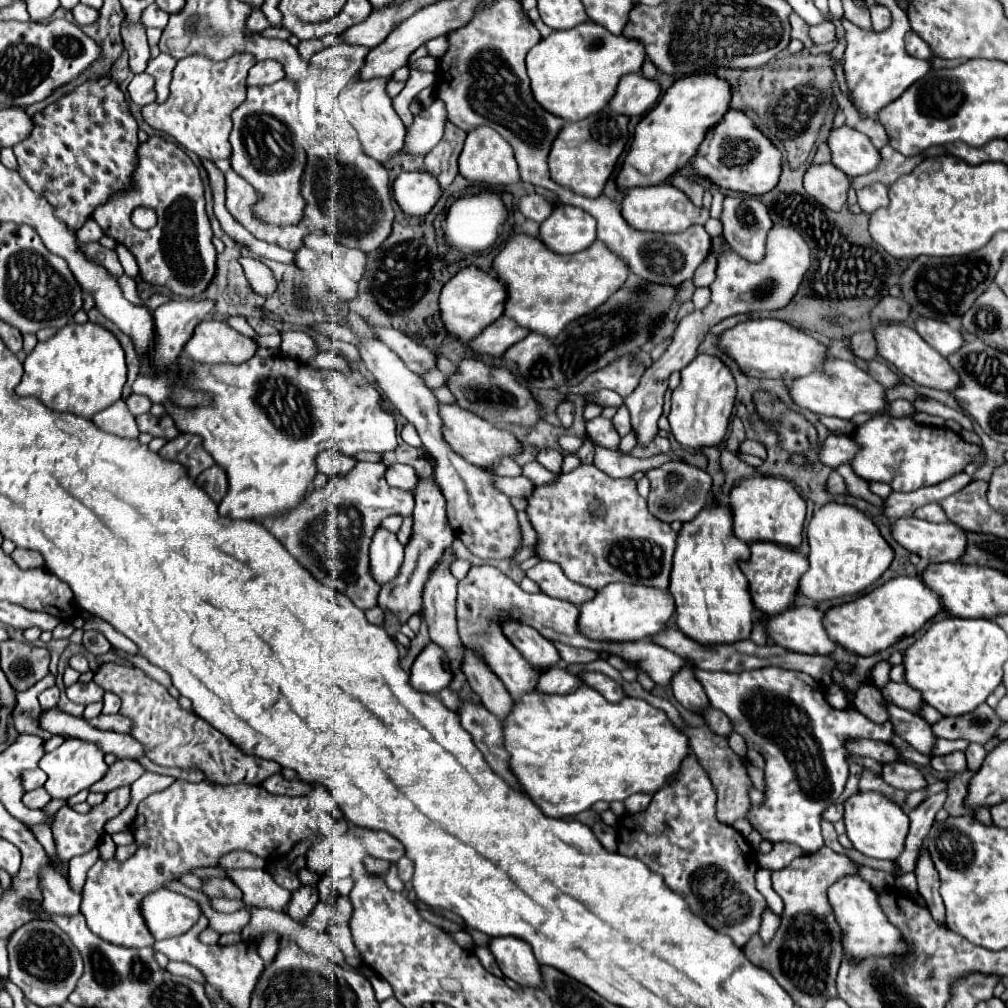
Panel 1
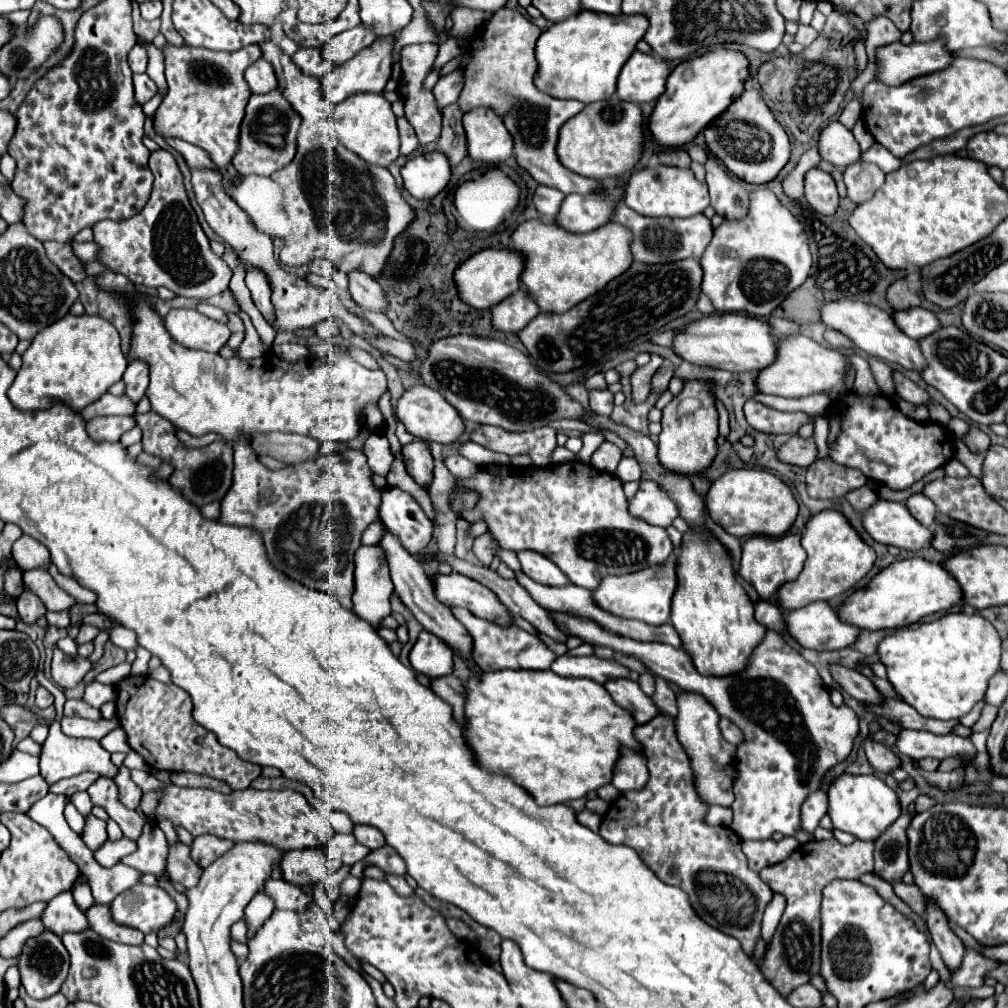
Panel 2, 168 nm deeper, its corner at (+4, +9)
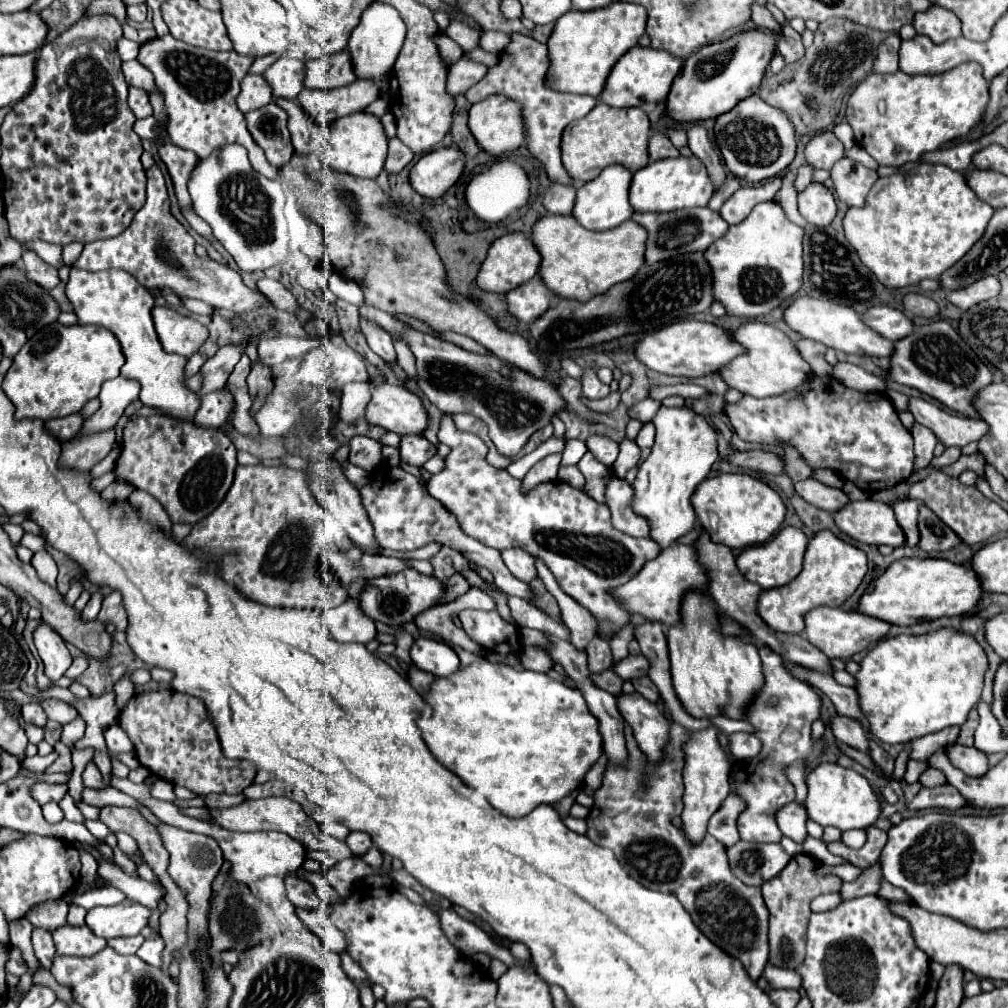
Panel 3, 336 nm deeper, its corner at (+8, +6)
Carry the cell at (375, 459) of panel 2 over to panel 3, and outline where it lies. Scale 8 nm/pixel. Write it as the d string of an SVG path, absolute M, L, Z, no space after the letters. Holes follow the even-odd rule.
M364 435L352 437L350 439L350 457L348 457L348 461L366 469L368 473L372 473L372 469L376 469L376 465L382 465L380 443L370 439L370 437L364 437Z

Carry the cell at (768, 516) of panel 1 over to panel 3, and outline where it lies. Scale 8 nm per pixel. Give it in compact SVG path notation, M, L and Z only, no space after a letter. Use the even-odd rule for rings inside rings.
M724 473L702 481L690 501L698 523L710 539L730 549L744 549L768 541L774 533L778 533L786 515L786 507L772 487L750 475L738 473Z

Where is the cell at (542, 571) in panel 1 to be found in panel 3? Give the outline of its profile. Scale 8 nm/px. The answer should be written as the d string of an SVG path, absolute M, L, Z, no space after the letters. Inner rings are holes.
M510 547L502 551L502 561L504 565L510 569L510 573L524 581L530 583L536 577L536 567L534 567L534 557L530 553L526 553L524 549L518 547Z

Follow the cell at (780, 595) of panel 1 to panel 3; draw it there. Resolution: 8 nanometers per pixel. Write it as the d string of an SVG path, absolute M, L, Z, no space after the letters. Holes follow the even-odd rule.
M784 527L778 535L774 535L764 545L754 545L744 549L738 555L736 565L740 571L744 571L744 575L750 581L756 581L762 589L782 587L782 585L788 585L802 571L802 557L804 557L806 545L808 545L808 537L798 527Z

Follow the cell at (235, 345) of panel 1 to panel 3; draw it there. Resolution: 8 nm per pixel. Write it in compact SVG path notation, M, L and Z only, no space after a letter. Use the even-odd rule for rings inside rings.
M156 305L152 309L154 329L158 333L158 339L168 353L176 353L182 357L190 357L198 351L198 347L208 337L208 331L198 321L178 313L176 309L164 305Z

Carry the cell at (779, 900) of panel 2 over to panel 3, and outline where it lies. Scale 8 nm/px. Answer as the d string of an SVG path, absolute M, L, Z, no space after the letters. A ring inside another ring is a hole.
M766 965L764 977L770 981L770 987L788 987L788 989L800 989L800 977L794 975L794 971L786 971L774 965Z

